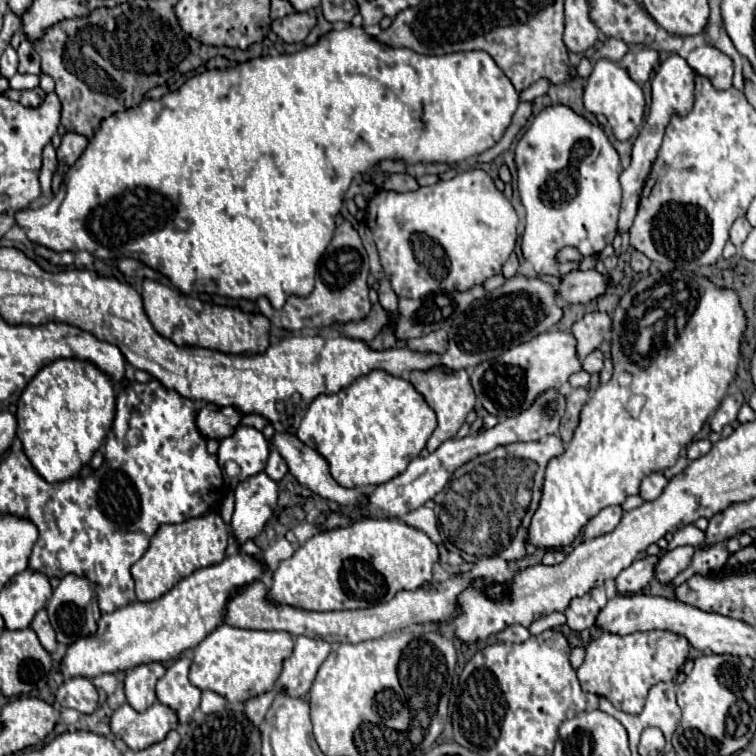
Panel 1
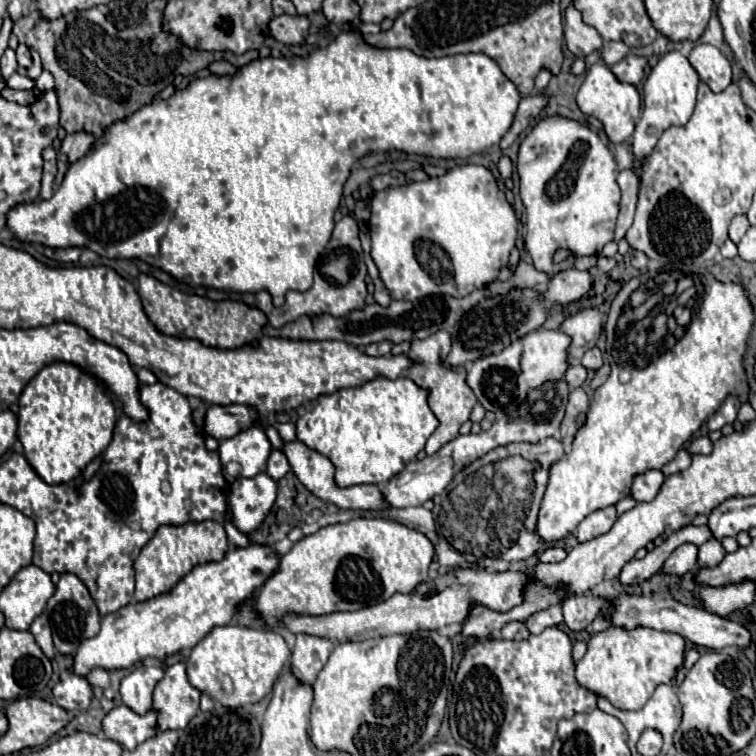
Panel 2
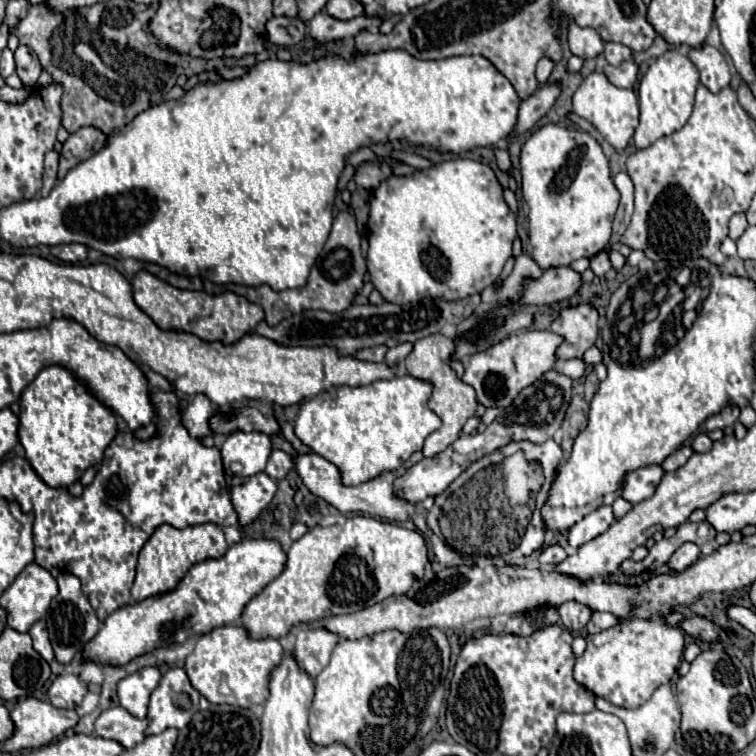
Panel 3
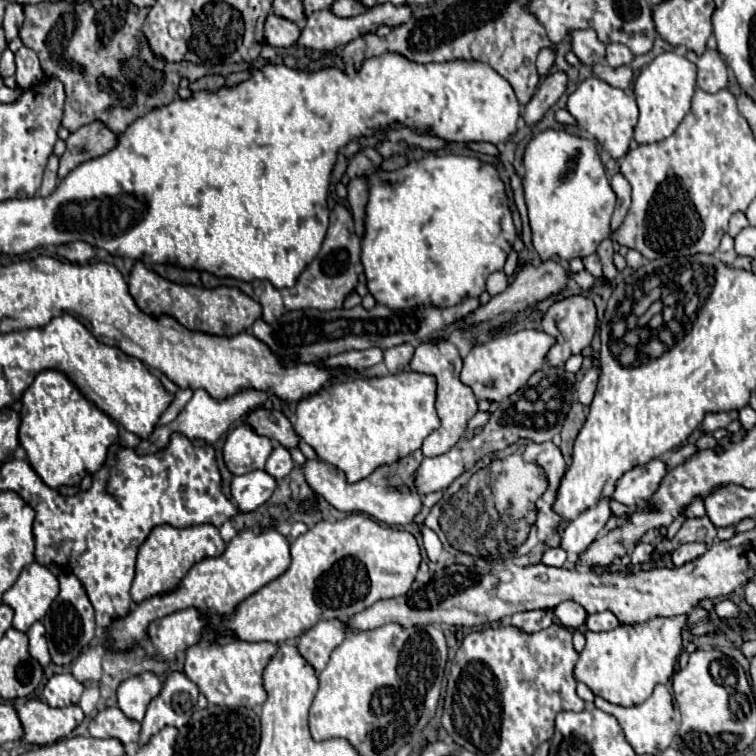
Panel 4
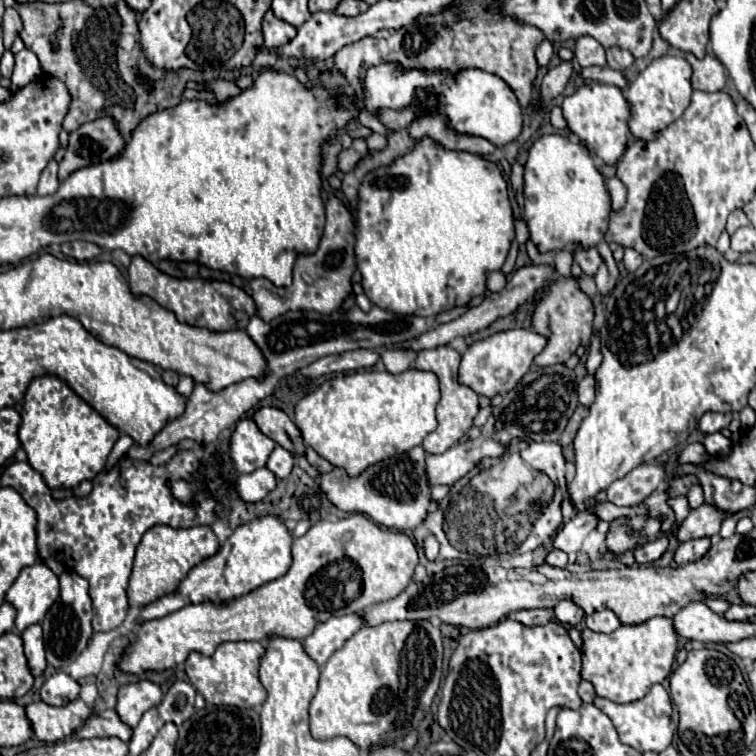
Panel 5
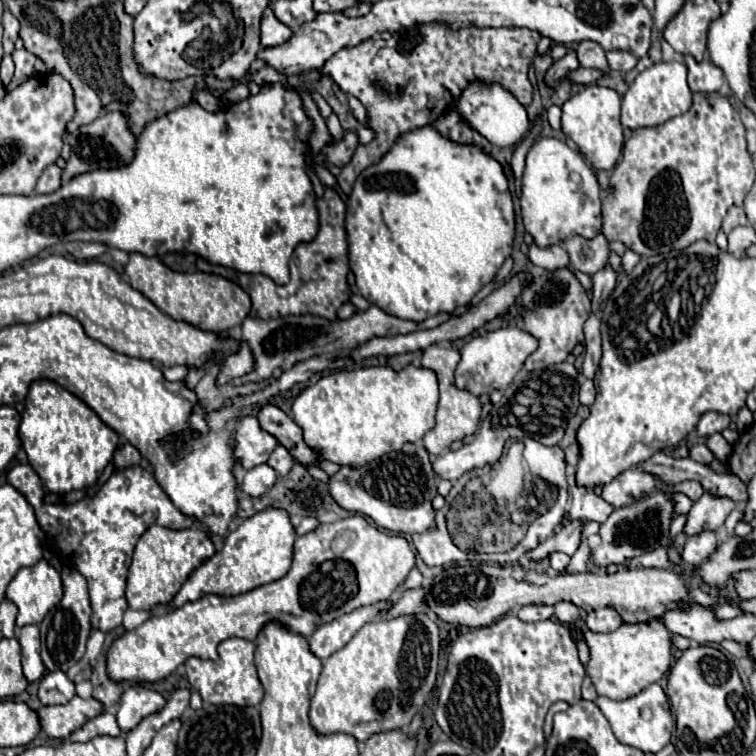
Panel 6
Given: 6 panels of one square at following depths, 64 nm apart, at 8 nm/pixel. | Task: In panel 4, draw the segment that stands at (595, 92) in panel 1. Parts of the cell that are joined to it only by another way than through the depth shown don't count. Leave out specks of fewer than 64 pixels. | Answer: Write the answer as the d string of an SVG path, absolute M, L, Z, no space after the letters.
M590 76L570 94L566 108L578 120L578 126L594 136L600 146L610 152L612 158L622 158L628 152L630 140L634 136L634 126L638 122L638 106L632 94L610 86L598 76Z

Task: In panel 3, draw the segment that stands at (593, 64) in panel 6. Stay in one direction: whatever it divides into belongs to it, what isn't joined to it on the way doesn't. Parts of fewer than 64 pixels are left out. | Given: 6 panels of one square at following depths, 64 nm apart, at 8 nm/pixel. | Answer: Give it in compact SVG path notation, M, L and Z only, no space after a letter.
M574 20L568 24L568 44L572 54L584 60L598 56L604 50L604 42L600 40L598 32L594 28L582 28Z

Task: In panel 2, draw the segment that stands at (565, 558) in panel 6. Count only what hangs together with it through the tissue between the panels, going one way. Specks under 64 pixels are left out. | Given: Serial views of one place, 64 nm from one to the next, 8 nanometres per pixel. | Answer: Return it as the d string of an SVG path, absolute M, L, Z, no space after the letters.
M554 546L554 548L544 550L538 560L540 560L540 562L560 562L560 560L564 560L564 558L566 558L566 552L564 552L562 548Z

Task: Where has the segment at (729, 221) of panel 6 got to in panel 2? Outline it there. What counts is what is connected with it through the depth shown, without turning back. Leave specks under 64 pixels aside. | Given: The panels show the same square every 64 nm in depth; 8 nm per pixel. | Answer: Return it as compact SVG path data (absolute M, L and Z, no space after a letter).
M736 216L730 224L730 240L734 244L738 244L742 240L742 236L748 232L748 228L750 228L750 224L748 224L746 216Z

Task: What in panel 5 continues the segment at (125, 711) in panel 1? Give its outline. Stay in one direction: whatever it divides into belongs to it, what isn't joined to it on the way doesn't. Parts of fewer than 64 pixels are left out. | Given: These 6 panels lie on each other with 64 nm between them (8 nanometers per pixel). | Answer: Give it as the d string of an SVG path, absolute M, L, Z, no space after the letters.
M104 710L102 714L96 714L84 722L84 726L76 732L80 738L106 738L116 736L122 742L130 742L132 728L120 720L116 710Z

